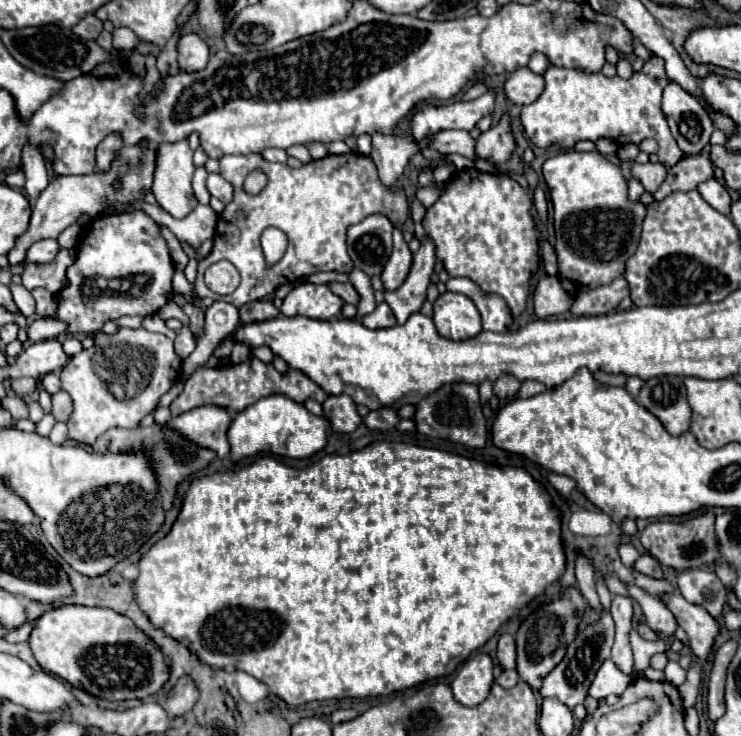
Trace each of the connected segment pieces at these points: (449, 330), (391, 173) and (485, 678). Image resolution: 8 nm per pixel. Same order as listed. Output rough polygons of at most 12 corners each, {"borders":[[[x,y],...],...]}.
{"borders":[[[444,292],[434,302],[438,334],[466,340],[482,332],[468,296]],[[372,134],[372,160],[380,180],[392,186],[408,160],[428,140]],[[474,654],[452,686],[464,706],[486,700],[494,684],[492,658]]]}

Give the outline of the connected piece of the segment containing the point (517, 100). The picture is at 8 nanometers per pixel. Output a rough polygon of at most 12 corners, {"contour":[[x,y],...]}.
{"contour":[[528,66],[514,70],[504,84],[518,106],[538,100],[544,76]]}

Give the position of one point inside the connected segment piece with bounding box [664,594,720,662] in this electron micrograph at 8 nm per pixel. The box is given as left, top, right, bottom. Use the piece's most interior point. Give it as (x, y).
(702, 629)

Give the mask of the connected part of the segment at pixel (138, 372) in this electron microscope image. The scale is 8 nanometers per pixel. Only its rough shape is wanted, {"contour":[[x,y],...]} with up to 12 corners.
{"contour":[[98,332],[60,374],[70,438],[136,428],[178,380],[172,340]]}

